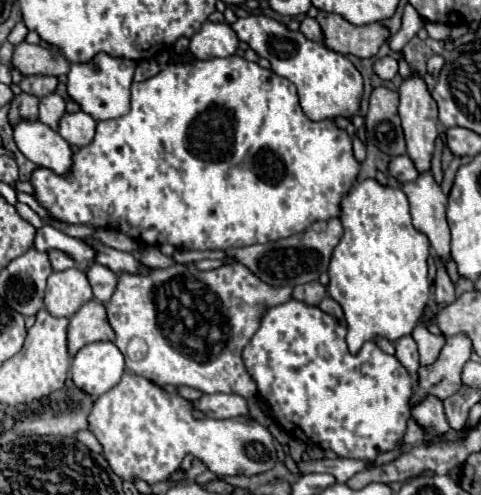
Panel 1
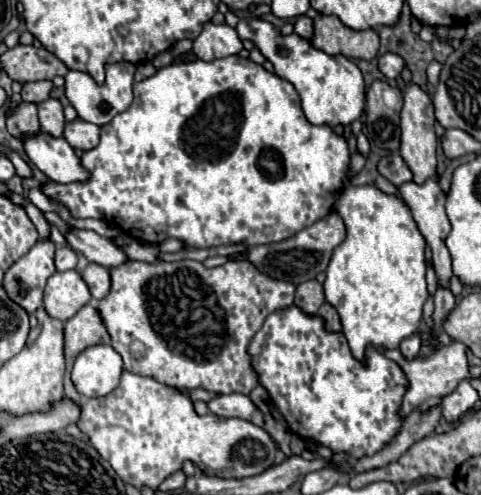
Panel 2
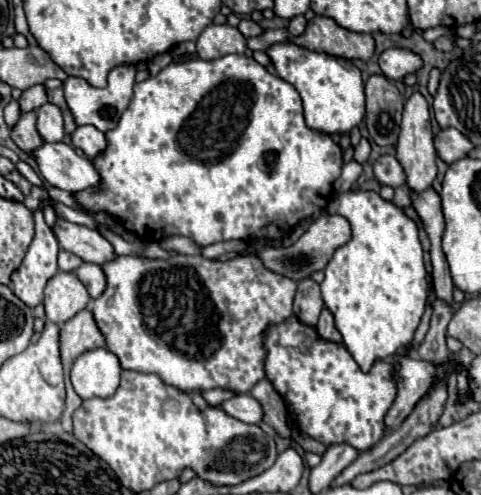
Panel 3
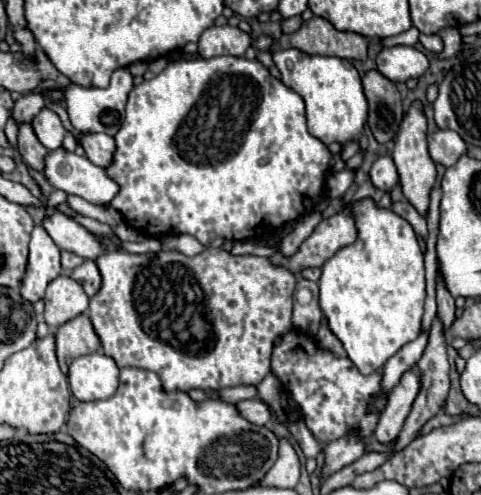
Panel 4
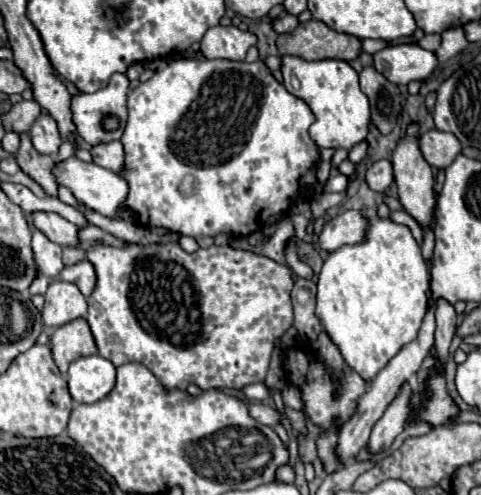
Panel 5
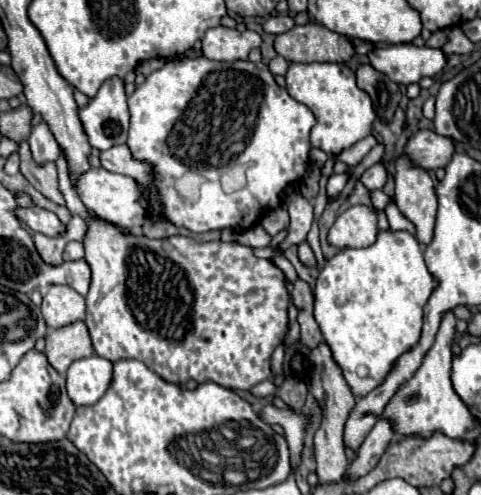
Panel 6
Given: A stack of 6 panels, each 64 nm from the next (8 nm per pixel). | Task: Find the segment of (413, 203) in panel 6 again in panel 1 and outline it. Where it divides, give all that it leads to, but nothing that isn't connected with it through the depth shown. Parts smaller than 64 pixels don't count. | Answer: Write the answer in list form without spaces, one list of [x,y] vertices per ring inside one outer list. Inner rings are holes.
[[[408,76],[402,82],[402,86],[400,86],[398,114],[400,114],[400,120],[402,120],[402,130],[404,130],[404,140],[406,140],[406,154],[414,162],[416,170],[420,174],[424,174],[432,166],[432,156],[434,156],[434,148],[436,148],[438,110],[436,110],[436,102],[430,96],[430,92],[428,92],[428,88],[426,88],[426,84],[424,84],[422,78]]]

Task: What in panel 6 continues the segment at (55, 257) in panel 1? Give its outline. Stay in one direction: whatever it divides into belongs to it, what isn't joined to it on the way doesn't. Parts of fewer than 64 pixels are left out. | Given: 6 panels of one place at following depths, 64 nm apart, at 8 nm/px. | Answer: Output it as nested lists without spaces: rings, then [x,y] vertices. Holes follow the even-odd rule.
[[[68,242],[64,248],[64,260],[80,260],[84,258],[84,246],[80,242]]]

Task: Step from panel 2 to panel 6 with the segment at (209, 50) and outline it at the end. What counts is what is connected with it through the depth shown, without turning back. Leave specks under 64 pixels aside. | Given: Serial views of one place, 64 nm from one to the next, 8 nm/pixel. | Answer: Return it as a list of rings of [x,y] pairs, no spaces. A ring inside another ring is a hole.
[[[216,26],[202,38],[202,54],[210,60],[246,60],[252,48],[260,48],[260,34],[246,30],[238,32],[234,28]]]

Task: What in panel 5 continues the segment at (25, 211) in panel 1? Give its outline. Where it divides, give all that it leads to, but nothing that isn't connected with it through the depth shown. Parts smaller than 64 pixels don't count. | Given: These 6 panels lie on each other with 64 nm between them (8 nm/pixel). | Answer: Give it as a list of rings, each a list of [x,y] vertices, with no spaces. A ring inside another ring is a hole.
[[[34,230],[32,236],[32,250],[34,250],[34,258],[38,264],[38,278],[32,282],[30,292],[32,294],[44,294],[48,284],[56,278],[56,274],[64,268],[62,264],[62,246],[48,240],[42,232]]]

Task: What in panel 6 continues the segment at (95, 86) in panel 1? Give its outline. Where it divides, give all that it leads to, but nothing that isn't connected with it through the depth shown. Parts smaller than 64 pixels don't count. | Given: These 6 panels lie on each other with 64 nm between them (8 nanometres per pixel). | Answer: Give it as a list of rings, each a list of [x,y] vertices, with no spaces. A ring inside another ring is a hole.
[[[106,80],[96,98],[92,98],[88,106],[80,110],[80,120],[94,148],[108,150],[116,144],[126,144],[130,114],[122,80]]]

